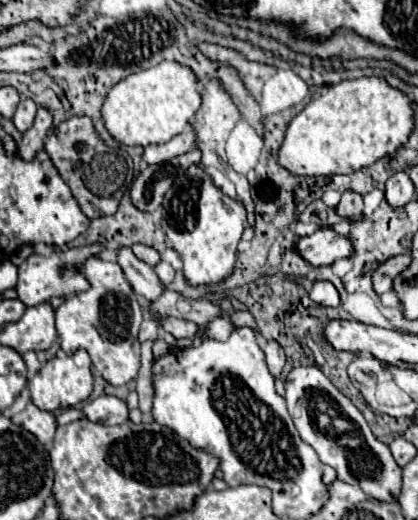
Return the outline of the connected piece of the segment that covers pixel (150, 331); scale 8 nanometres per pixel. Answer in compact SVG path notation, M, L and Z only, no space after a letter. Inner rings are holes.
M146 317L144 321L142 321L142 327L140 327L140 341L154 341L156 337L158 337L158 329L160 329L160 325L154 321L154 319L150 319L150 317Z

